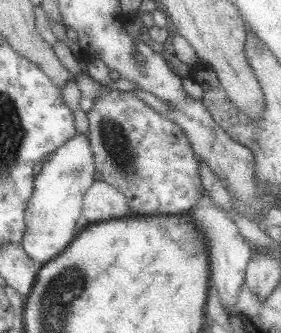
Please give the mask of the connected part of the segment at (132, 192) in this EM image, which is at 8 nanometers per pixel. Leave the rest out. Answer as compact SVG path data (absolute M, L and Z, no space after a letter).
M102 84L99 87L99 96L92 109L87 112L89 131L86 134L94 153L95 171L102 174L105 183L112 185L128 199L128 205L134 213L138 211L142 215L184 215L190 212L202 197L206 197L207 192L198 172L200 164L184 130L174 120L160 115L146 105L134 92L119 91Z

